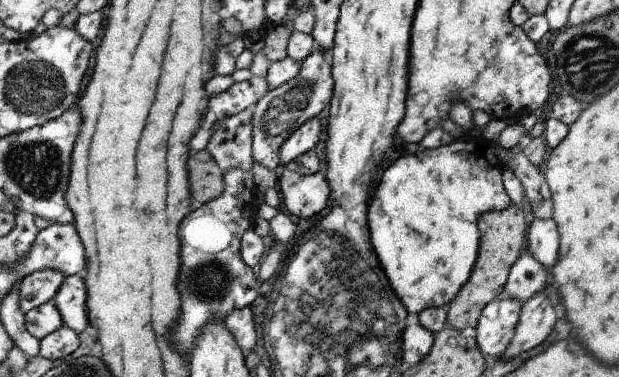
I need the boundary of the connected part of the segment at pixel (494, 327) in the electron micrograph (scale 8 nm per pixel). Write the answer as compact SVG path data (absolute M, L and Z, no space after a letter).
M504 290L499 299L485 308L475 328L475 339L483 355L504 355L514 337L522 307L522 301L512 299Z

